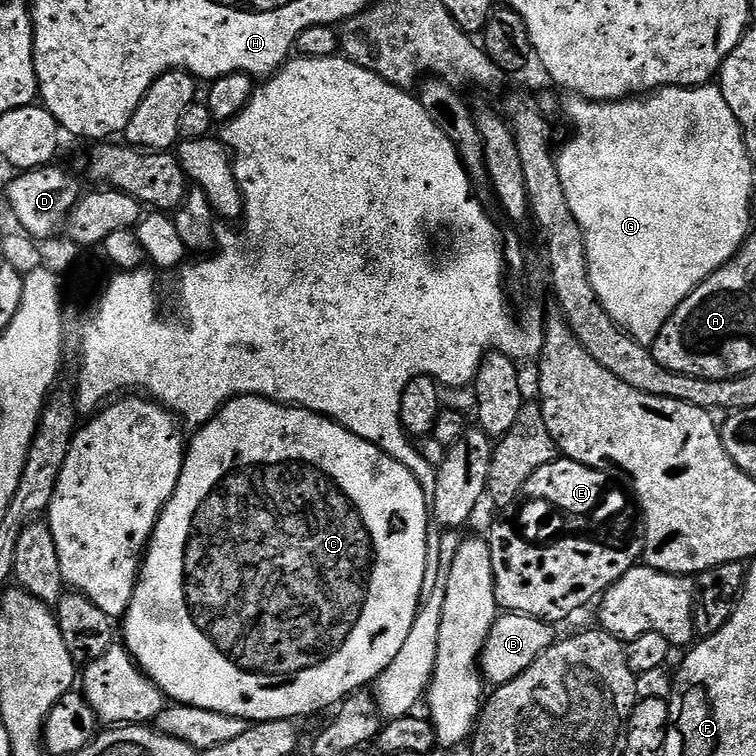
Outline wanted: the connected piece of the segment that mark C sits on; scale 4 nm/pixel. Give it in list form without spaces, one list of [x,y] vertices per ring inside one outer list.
[[[235,396],[233,400],[220,407],[220,411],[216,413],[213,420],[199,425],[195,432],[196,437],[193,440],[191,437],[187,441],[184,465],[182,466],[182,474],[178,478],[178,486],[174,490],[170,502],[162,510],[156,528],[152,532],[152,538],[148,542],[140,565],[140,574],[136,581],[132,601],[122,617],[122,623],[124,623],[122,643],[124,647],[127,648],[128,653],[135,660],[137,668],[145,672],[148,679],[153,680],[160,687],[160,691],[164,693],[169,701],[177,704],[198,706],[202,710],[216,710],[218,714],[228,714],[249,722],[259,722],[261,720],[295,721],[296,716],[312,716],[315,712],[322,711],[323,708],[330,707],[329,709],[331,709],[333,706],[339,705],[345,696],[371,685],[386,671],[390,662],[394,662],[398,650],[402,650],[402,642],[406,642],[406,634],[410,634],[410,626],[414,626],[416,611],[420,608],[422,586],[429,579],[428,524],[430,528],[430,500],[426,495],[426,489],[416,481],[414,474],[410,474],[410,470],[406,470],[406,466],[394,462],[394,458],[390,458],[382,450],[378,450],[378,446],[358,438],[350,430],[346,430],[341,424],[337,424],[336,421],[329,420],[327,416],[319,416],[318,413],[312,412],[309,408],[278,404],[276,401],[266,400],[262,396]]]

